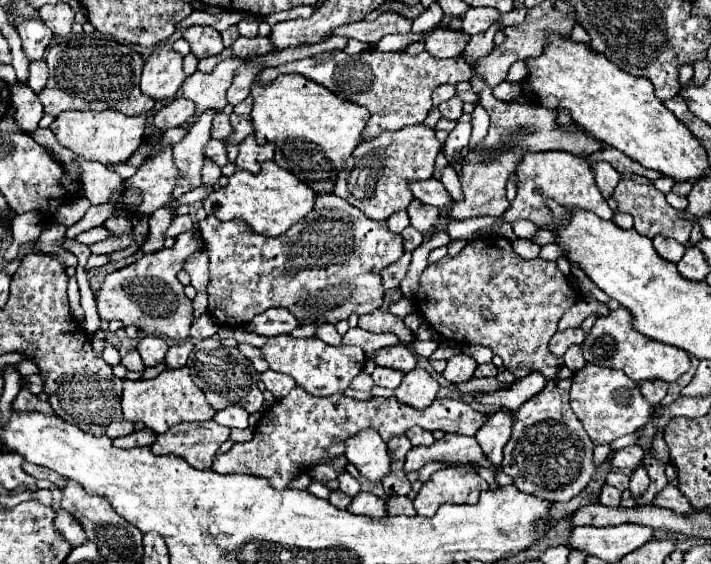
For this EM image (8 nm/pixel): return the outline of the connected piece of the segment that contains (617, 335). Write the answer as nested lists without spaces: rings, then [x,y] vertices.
[[[622,306],[616,310],[610,310],[606,316],[600,316],[594,322],[588,338],[582,344],[582,352],[584,352],[586,362],[596,364],[596,366],[622,370],[634,382],[656,380],[656,378],[666,380],[666,382],[674,382],[684,372],[688,372],[690,358],[688,358],[686,350],[676,350],[674,346],[664,346],[660,342],[652,342],[652,338],[644,338],[642,334],[632,330],[630,322],[632,322],[632,316]]]

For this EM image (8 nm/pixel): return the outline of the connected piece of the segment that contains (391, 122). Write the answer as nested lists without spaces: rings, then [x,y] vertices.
[[[370,48],[370,50],[354,54],[354,56],[350,56],[346,52],[336,52],[334,56],[330,56],[326,60],[304,58],[304,60],[284,64],[284,66],[264,68],[256,76],[256,82],[268,84],[276,76],[290,74],[290,72],[302,74],[302,76],[326,86],[330,92],[334,92],[342,100],[366,106],[370,112],[368,124],[376,126],[376,128],[362,130],[360,138],[362,138],[362,142],[366,142],[368,138],[380,136],[380,132],[384,132],[384,130],[394,132],[394,130],[402,130],[406,126],[422,124],[432,108],[432,92],[440,84],[456,84],[462,80],[470,80],[472,66],[462,56],[438,60],[438,58],[430,56],[426,50],[416,56],[410,56],[408,52],[380,52],[380,50]]]

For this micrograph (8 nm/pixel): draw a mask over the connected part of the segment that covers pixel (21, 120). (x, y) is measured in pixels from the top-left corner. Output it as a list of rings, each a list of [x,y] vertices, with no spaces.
[[[12,84],[12,102],[16,106],[14,122],[24,130],[24,132],[34,132],[38,128],[40,118],[44,116],[44,108],[40,106],[40,100],[34,90],[22,86],[22,84]]]

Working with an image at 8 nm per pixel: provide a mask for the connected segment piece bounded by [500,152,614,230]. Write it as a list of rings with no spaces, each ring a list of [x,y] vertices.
[[[528,152],[524,154],[522,164],[518,164],[516,168],[516,178],[518,178],[516,180],[518,194],[510,204],[510,208],[500,216],[504,222],[516,222],[526,218],[526,220],[532,220],[538,228],[548,230],[548,226],[552,226],[552,216],[550,216],[550,210],[544,206],[546,198],[554,198],[560,206],[578,206],[582,210],[590,210],[604,220],[614,216],[614,210],[602,198],[594,182],[590,164],[584,158],[574,156],[570,152],[538,152],[538,154]]]

